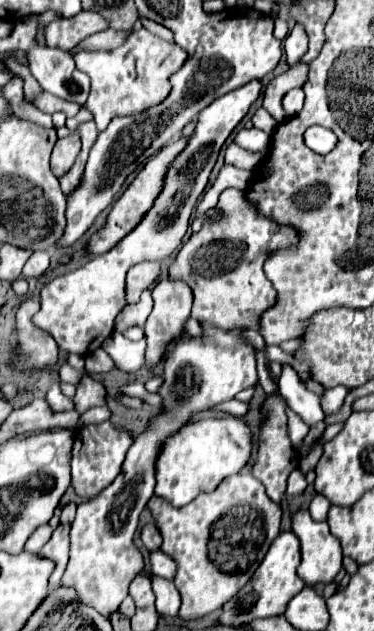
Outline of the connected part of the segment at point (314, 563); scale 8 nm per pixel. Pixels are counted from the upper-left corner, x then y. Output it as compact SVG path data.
M298 510L292 514L292 532L300 540L302 554L298 576L308 586L332 582L342 568L342 552L328 524L312 520L308 510Z

